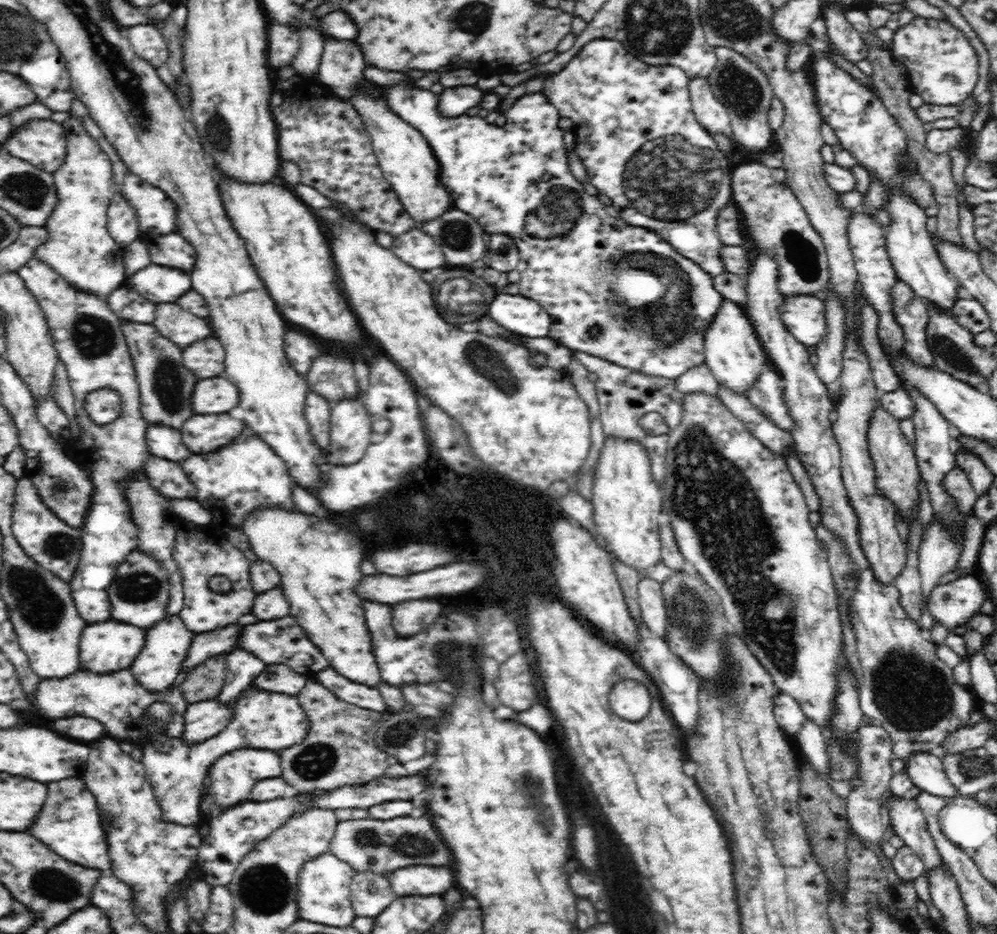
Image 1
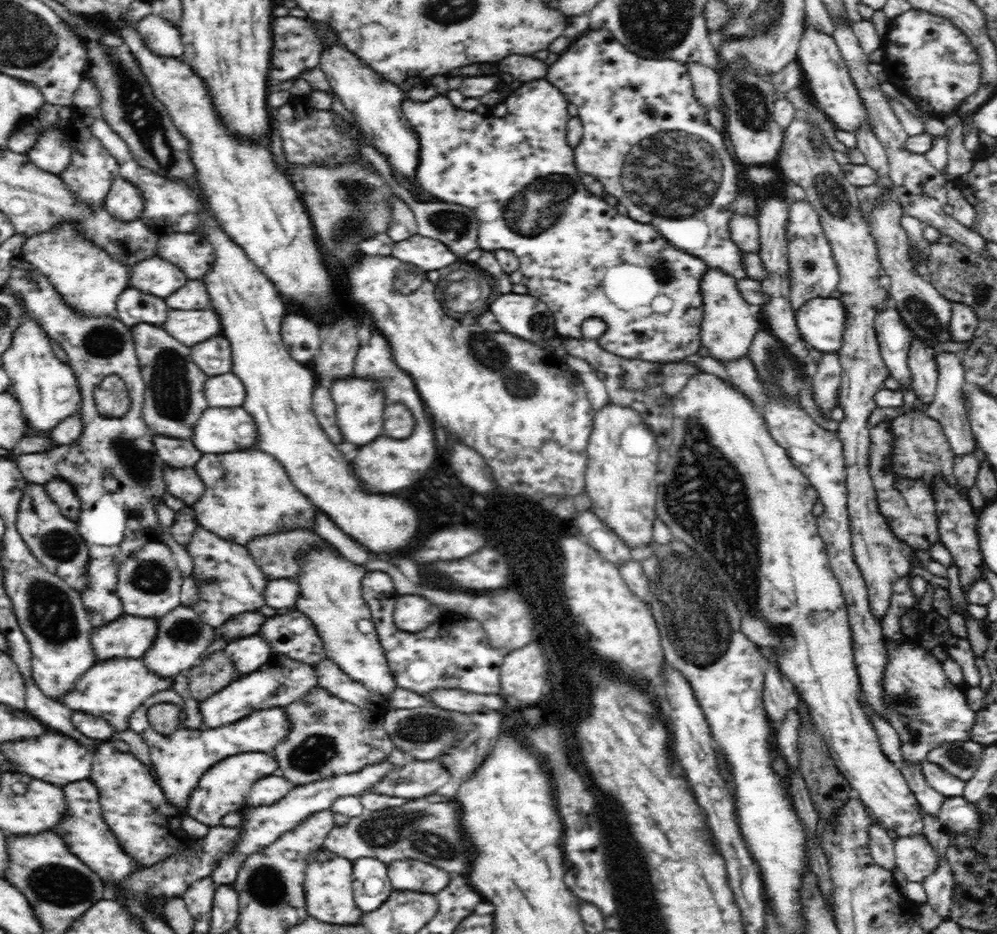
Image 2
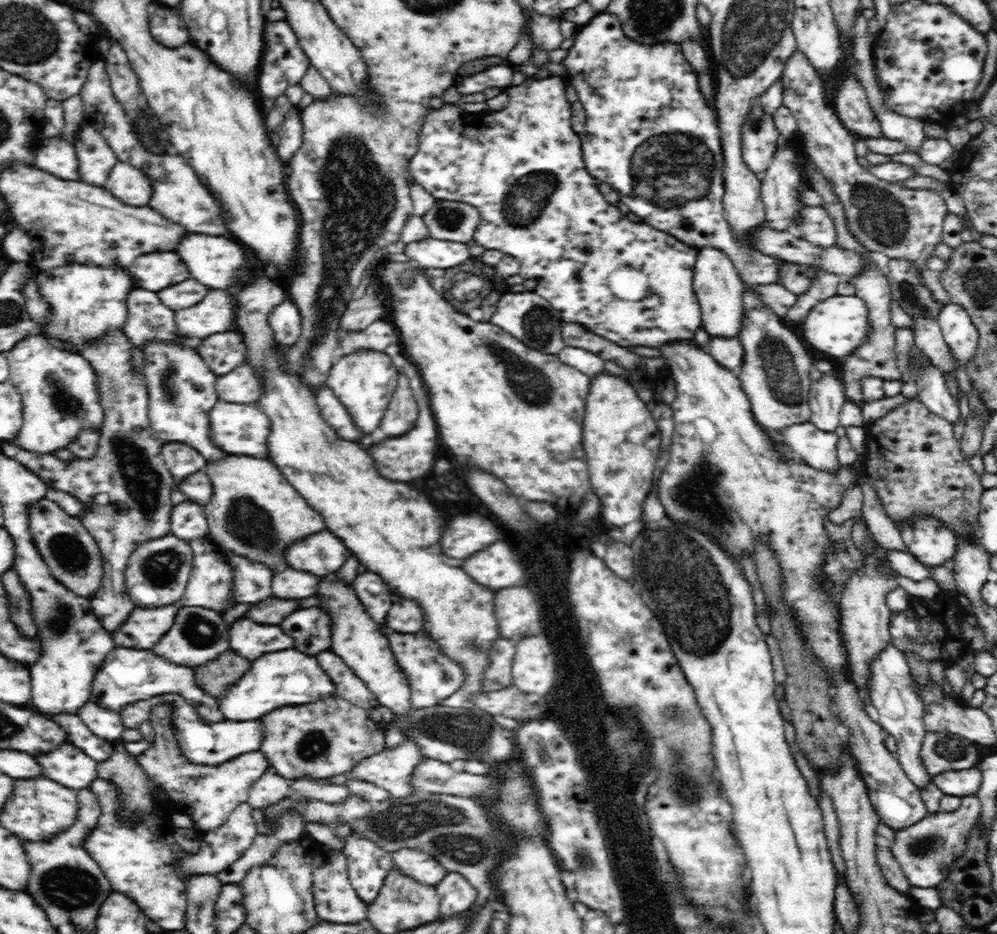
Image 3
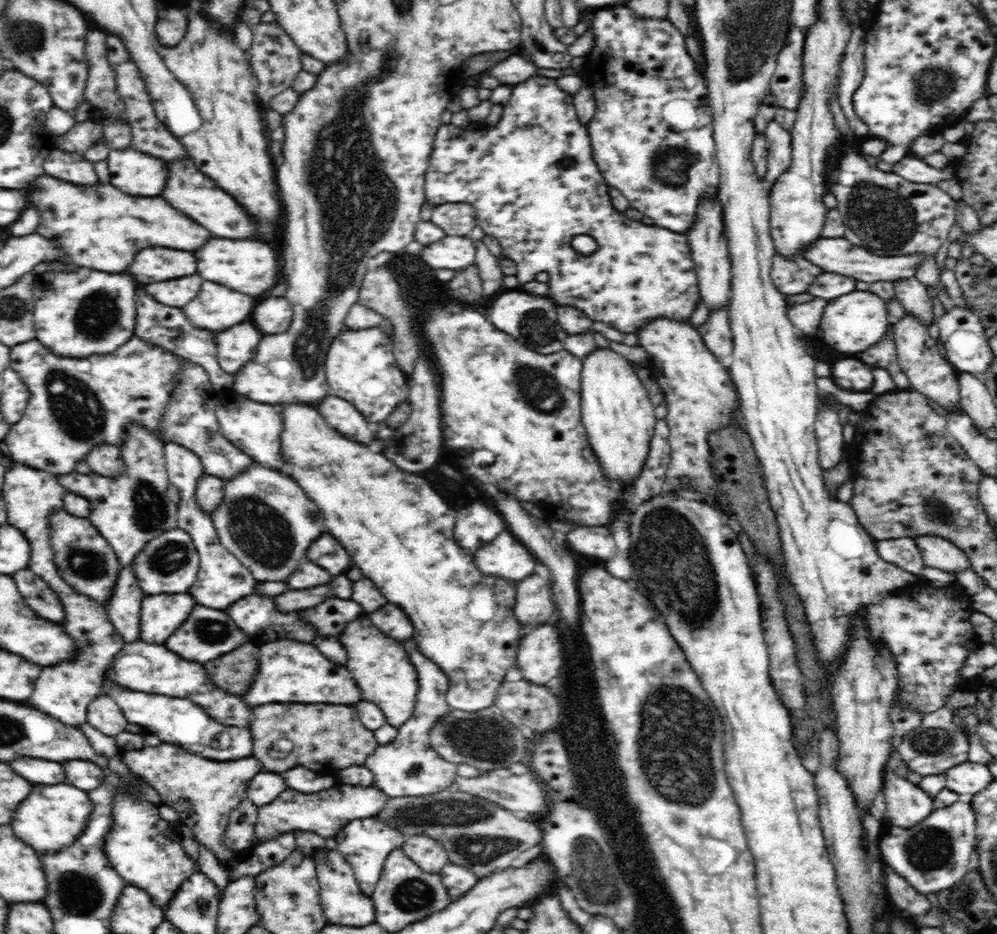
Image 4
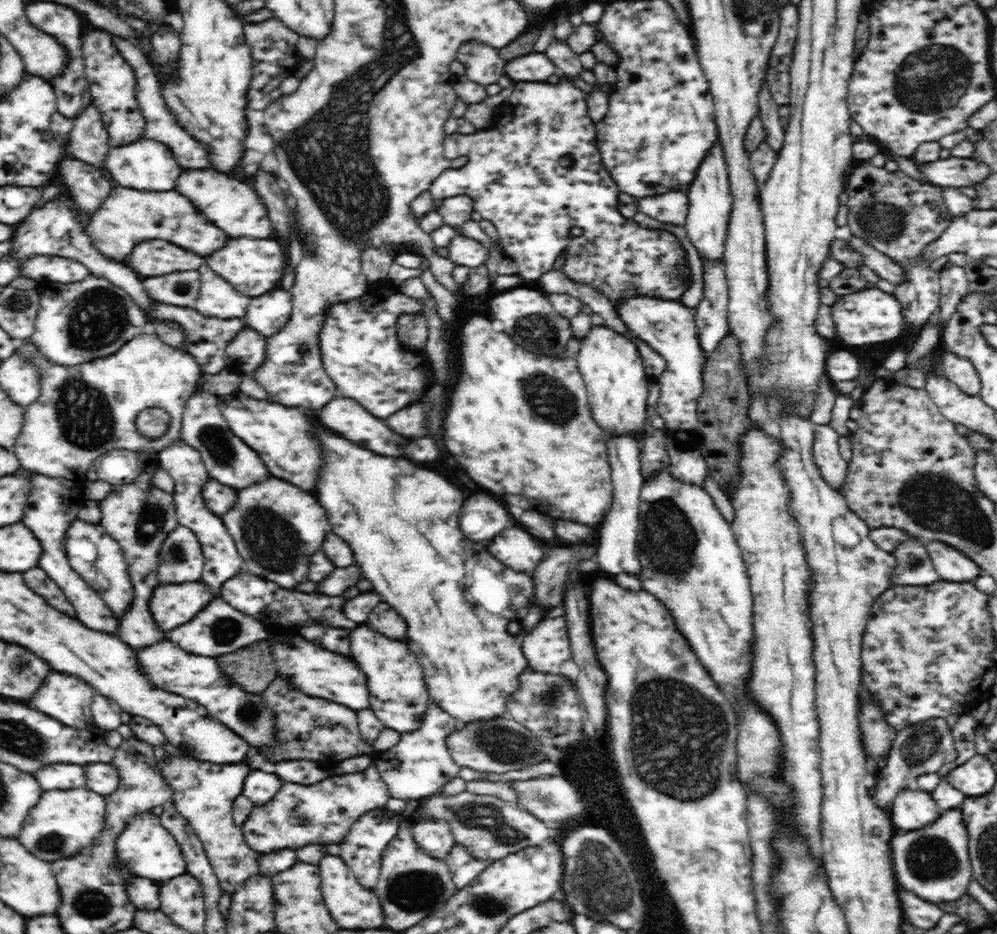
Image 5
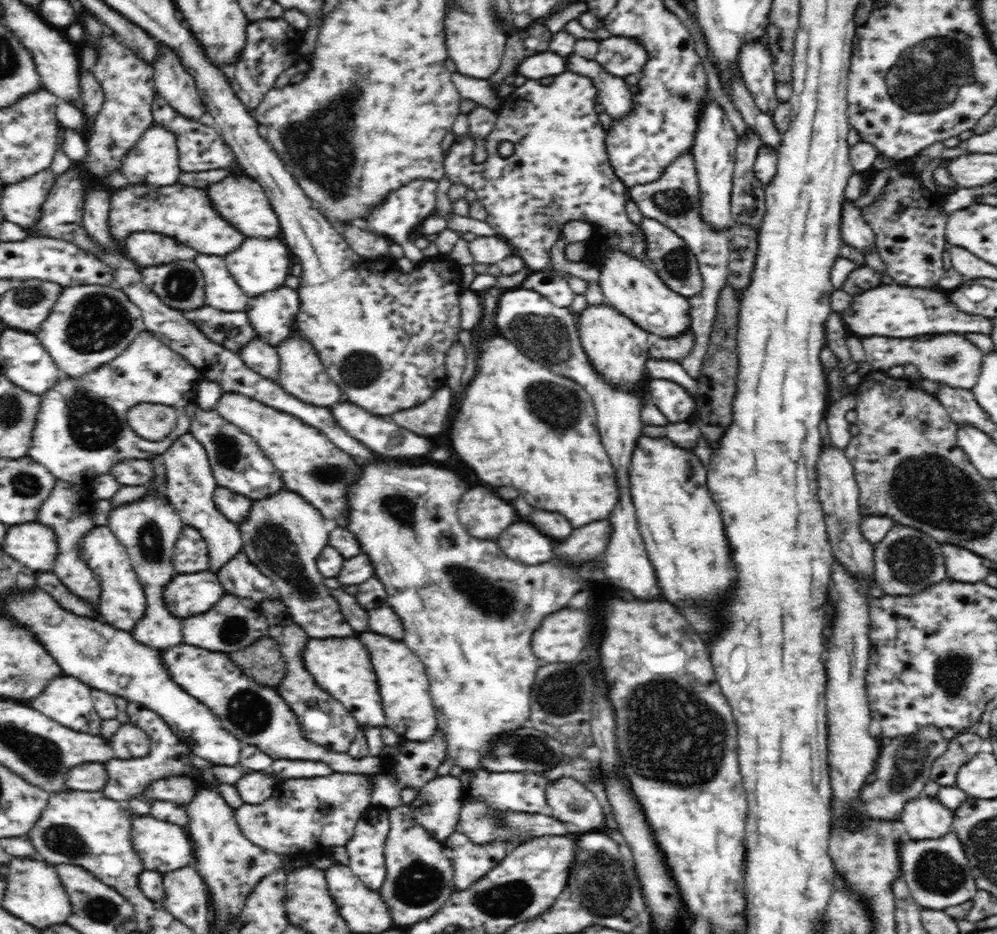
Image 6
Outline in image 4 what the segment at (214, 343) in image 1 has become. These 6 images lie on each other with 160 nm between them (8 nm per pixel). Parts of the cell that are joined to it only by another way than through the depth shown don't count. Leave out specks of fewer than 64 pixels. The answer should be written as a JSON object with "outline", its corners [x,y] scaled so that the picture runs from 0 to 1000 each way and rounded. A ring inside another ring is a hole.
{"outline":[[[251,344],[233,349],[216,358],[220,391],[231,400],[236,400],[256,383],[257,374],[265,358]]]}

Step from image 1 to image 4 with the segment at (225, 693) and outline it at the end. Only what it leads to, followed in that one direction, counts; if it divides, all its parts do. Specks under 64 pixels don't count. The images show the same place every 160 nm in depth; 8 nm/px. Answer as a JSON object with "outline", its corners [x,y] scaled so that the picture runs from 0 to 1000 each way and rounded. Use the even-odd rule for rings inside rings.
{"outline":[[[256,632],[247,638],[229,649],[228,656],[232,663],[249,678],[250,686],[253,691],[261,693],[263,690],[269,690],[270,686],[277,685],[297,685],[312,688],[316,683],[316,675],[312,668],[308,668],[302,663],[304,653],[295,653],[295,655],[281,655],[276,648],[275,639],[261,639],[257,637]]]}

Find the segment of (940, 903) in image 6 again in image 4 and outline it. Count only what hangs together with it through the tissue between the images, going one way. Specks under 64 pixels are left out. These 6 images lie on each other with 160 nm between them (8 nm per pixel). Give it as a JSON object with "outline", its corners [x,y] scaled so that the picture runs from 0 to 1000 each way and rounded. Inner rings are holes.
{"outline":[[[959,858],[953,863],[938,866],[917,884],[907,887],[902,895],[893,893],[887,894],[881,900],[883,903],[884,916],[887,923],[905,940],[909,941],[921,955],[933,957],[954,951],[971,931],[973,925],[973,914],[979,906],[979,875],[976,872],[975,860]]]}

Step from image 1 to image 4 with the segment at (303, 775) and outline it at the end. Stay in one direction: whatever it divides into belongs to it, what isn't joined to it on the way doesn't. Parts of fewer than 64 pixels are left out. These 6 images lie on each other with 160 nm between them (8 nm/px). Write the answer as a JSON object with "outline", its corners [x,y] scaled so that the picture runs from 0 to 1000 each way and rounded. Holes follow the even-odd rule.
{"outline":[[[270,751],[256,758],[257,767],[251,775],[255,788],[255,809],[271,827],[285,827],[304,820],[318,828],[328,828],[349,820],[361,820],[380,800],[375,783],[365,778],[356,755]],[[279,792],[289,792],[293,803],[289,807],[271,807],[273,797]]]}

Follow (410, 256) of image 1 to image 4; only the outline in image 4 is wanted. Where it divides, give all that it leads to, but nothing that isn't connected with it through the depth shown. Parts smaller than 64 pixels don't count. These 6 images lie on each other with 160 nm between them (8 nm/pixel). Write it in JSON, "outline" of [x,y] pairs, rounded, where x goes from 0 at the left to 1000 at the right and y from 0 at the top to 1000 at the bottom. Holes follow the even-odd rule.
{"outline":[[[447,252],[433,261],[425,262],[420,273],[433,287],[458,290],[475,284],[477,264],[474,257],[467,253]]]}

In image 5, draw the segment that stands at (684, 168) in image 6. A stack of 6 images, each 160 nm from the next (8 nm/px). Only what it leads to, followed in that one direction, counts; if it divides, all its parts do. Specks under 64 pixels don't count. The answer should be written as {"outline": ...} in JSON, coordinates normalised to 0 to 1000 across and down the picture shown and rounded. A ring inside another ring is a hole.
{"outline":[[[675,200],[658,210],[644,210],[640,214],[641,226],[663,239],[688,242],[691,224],[690,204]],[[702,273],[705,285],[705,315],[706,319],[700,325],[700,329],[695,332],[697,340],[697,348],[700,352],[700,364],[704,375],[711,379],[715,376],[722,364],[730,355],[732,351],[731,344],[729,343],[730,328],[731,328],[731,308],[729,305],[729,292],[727,291],[727,281],[724,275],[708,275]]]}

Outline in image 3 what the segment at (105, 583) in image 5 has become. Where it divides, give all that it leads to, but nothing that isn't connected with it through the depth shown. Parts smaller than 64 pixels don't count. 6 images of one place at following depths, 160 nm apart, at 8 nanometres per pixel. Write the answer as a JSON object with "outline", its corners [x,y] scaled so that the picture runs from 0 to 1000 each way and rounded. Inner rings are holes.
{"outline":[[[46,533],[32,540],[30,555],[36,588],[46,601],[52,617],[78,638],[89,640],[94,637],[103,627],[103,594],[83,559],[78,554],[69,552],[56,537]]]}

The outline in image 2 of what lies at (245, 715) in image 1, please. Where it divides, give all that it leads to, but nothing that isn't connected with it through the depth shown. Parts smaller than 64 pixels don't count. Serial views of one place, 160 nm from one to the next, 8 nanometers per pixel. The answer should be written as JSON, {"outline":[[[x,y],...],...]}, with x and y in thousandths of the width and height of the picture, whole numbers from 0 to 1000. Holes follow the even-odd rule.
{"outline":[[[175,738],[160,740],[149,745],[128,769],[128,779],[139,786],[149,799],[150,816],[168,859],[174,861],[181,870],[187,872],[187,859],[198,839],[200,833],[221,814],[241,807],[241,805],[271,805],[273,797],[281,792],[281,788],[288,785],[289,777],[285,758],[273,758],[273,762],[253,762],[253,767],[246,767],[237,775],[221,777],[221,779],[191,781],[186,775],[187,758],[185,748]],[[170,752],[178,754],[182,759],[181,775],[173,786],[160,786],[152,779],[148,771],[148,758],[153,754]]]}

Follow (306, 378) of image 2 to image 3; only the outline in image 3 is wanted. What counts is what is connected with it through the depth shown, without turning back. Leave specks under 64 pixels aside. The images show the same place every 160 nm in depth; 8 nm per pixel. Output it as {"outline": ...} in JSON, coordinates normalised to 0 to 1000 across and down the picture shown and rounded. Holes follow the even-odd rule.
{"outline":[[[267,293],[261,296],[261,300],[249,306],[247,304],[249,302],[245,302],[245,313],[233,313],[233,317],[241,317],[241,332],[239,332],[241,338],[237,338],[237,353],[247,363],[249,377],[245,387],[251,387],[267,406],[267,418],[257,433],[272,449],[272,465],[268,471],[270,490],[281,502],[287,514],[301,527],[305,535],[309,535],[309,540],[319,546],[327,559],[328,567],[333,567],[333,571],[349,585],[351,591],[359,595],[359,600],[367,606],[368,611],[377,612],[375,616],[381,615],[385,623],[399,638],[421,645],[425,653],[423,662],[427,662],[425,672],[433,679],[434,685],[441,690],[447,702],[459,708],[467,718],[467,728],[462,730],[461,737],[453,742],[453,745],[442,749],[440,755],[468,759],[475,757],[473,747],[481,743],[485,716],[490,712],[488,700],[493,694],[493,687],[502,683],[495,647],[493,647],[495,640],[493,632],[475,625],[475,621],[465,610],[451,608],[443,602],[445,593],[441,589],[441,572],[445,557],[439,550],[439,546],[419,525],[411,522],[409,518],[391,516],[385,512],[385,507],[381,510],[379,507],[381,502],[369,488],[371,484],[362,481],[357,472],[341,470],[321,443],[317,424],[305,411],[299,409],[296,403],[282,396],[282,388],[278,388],[274,379],[274,369],[278,365],[274,362],[273,353],[270,353],[267,340],[277,327],[287,322],[285,308],[275,304]]]}

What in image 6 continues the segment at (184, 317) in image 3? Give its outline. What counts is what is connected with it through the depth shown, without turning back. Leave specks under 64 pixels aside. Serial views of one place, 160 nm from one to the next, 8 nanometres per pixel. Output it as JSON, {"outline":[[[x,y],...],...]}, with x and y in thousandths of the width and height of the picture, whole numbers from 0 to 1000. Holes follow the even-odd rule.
{"outline":[[[199,272],[197,283],[207,300],[207,325],[221,333],[244,334],[248,329],[249,317],[231,296],[223,274]]]}

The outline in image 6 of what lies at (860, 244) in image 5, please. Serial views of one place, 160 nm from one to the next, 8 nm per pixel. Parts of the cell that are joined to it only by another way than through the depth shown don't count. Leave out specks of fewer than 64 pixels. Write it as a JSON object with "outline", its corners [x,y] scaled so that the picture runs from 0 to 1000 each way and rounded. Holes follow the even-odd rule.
{"outline":[[[849,213],[845,218],[843,256],[851,263],[860,266],[867,273],[873,266],[877,266],[878,251],[867,236],[864,222],[855,218],[855,215]]]}

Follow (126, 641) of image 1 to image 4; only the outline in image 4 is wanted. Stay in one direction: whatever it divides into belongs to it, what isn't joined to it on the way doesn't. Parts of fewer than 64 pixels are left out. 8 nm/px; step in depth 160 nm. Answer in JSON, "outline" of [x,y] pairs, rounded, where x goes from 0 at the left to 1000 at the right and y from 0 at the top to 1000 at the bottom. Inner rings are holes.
{"outline":[[[191,634],[153,635],[142,641],[142,686],[150,690],[166,687],[166,683],[181,672],[193,653],[200,649],[199,642]]]}

